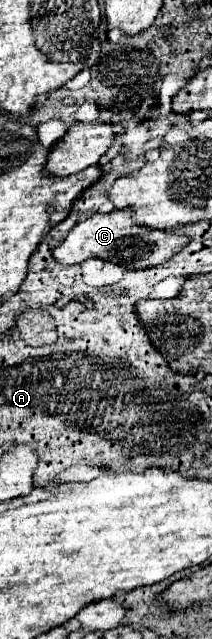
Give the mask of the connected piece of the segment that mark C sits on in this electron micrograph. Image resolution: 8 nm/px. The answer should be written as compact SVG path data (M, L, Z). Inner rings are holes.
M122 209L112 213L92 213L86 219L78 221L74 229L68 233L64 243L54 249L54 257L60 263L72 265L82 263L90 257L106 259L112 263L118 263L126 269L142 269L142 267L156 267L164 261L168 261L172 255L176 255L180 249L184 249L190 241L186 235L176 235L172 229L152 229L152 227L140 227L132 219L134 211Z

